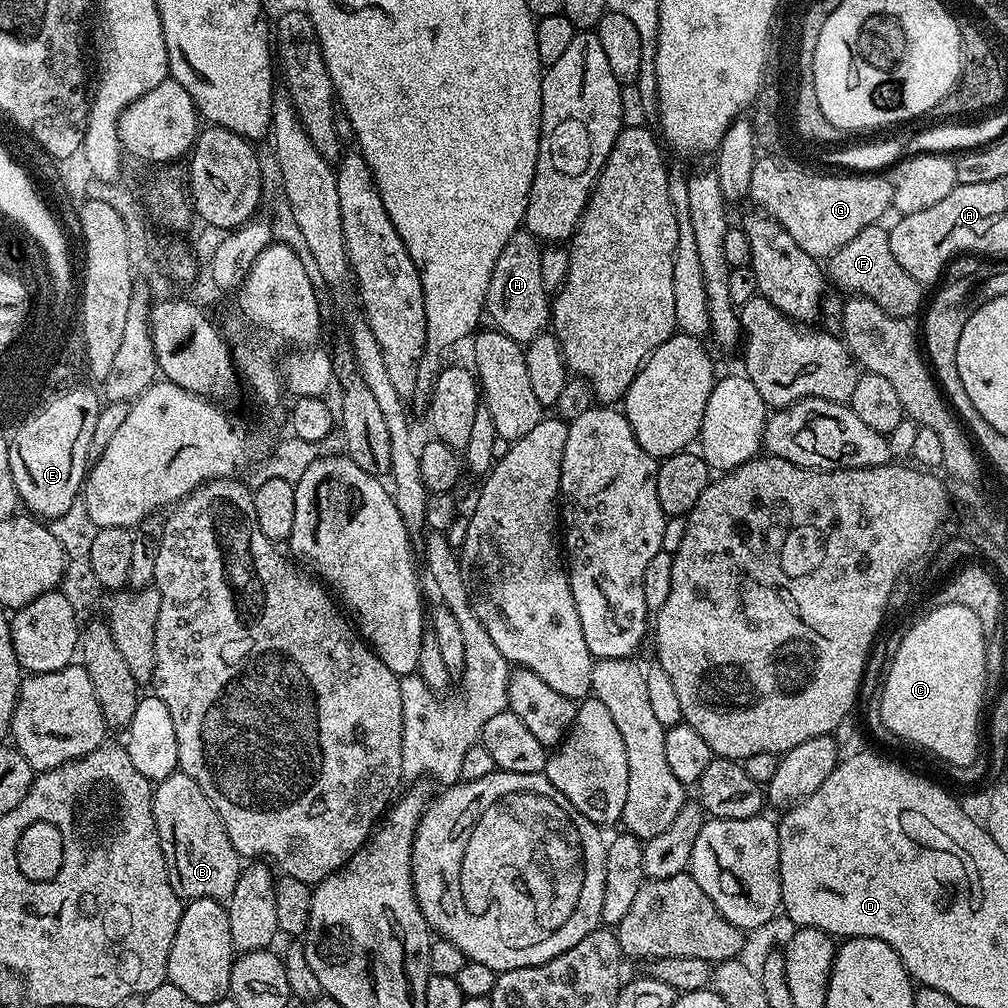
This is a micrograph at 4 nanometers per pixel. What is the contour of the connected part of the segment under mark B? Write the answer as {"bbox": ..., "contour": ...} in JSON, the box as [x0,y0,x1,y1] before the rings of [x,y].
{"bbox":[152,772,242,901],"contour":[[[171,772],[165,780],[155,785],[152,816],[156,819],[161,841],[170,845],[170,868],[181,897],[188,900],[210,898],[227,901],[234,894],[234,886],[238,886],[242,858],[234,850],[222,826],[222,818],[218,818],[210,798],[202,794],[198,782],[194,782],[194,778],[185,772]]]}

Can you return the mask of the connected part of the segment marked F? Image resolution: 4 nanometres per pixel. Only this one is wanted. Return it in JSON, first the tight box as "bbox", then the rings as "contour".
{"bbox":[826,223,925,318],"contour":[[[879,223],[871,224],[862,229],[846,246],[842,246],[830,257],[826,264],[826,276],[852,296],[864,296],[870,302],[882,306],[886,314],[901,318],[912,318],[916,311],[921,311],[925,303],[925,285],[919,284],[894,258],[894,250],[890,250],[888,228]]]}

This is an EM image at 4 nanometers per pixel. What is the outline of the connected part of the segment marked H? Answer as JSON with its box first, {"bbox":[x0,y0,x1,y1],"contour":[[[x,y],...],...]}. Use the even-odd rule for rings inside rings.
{"bbox":[486,230,550,346],"contour":[[[521,230],[514,233],[510,242],[502,246],[502,254],[498,254],[498,262],[494,262],[494,274],[490,278],[486,312],[499,331],[506,333],[512,340],[517,340],[522,346],[527,346],[534,338],[541,336],[550,324],[550,296],[544,291],[541,277],[541,241],[531,232]]]}

